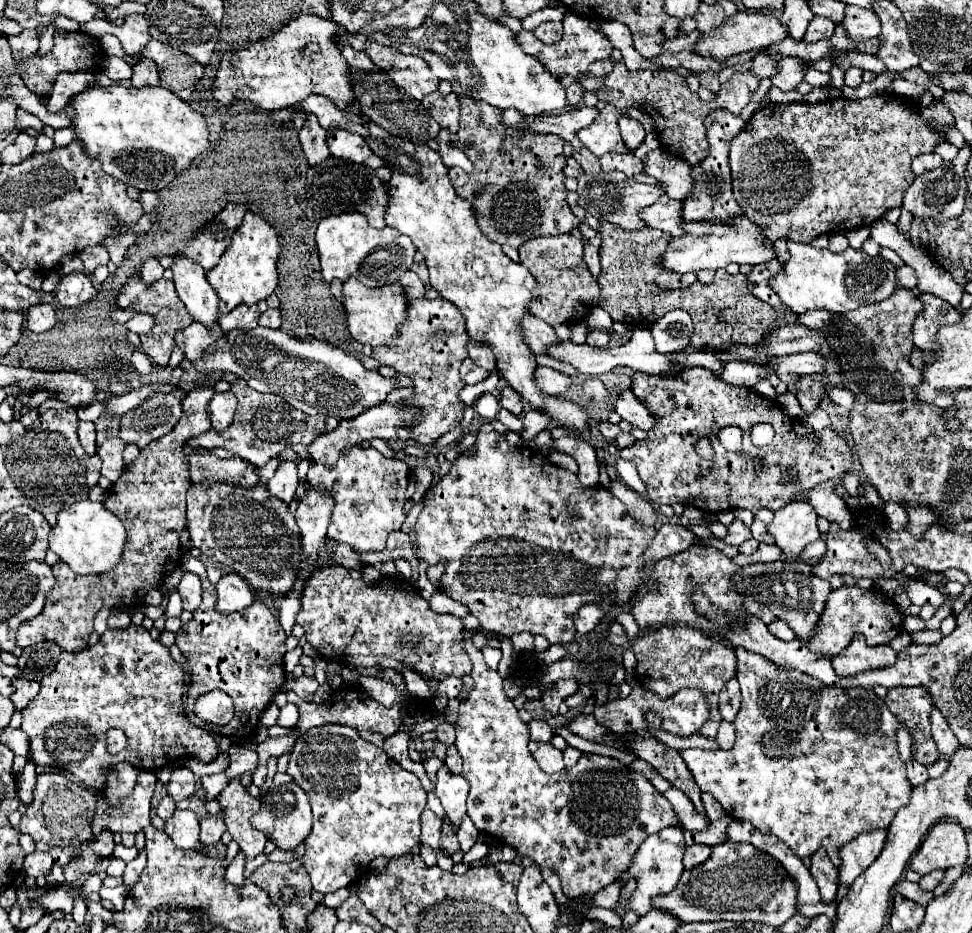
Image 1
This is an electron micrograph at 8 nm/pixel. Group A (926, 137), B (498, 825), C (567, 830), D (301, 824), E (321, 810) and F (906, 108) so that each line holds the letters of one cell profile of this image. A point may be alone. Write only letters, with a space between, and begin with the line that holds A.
A F
B C
D
E

